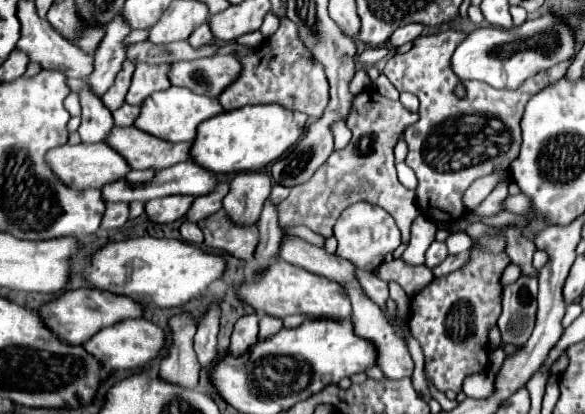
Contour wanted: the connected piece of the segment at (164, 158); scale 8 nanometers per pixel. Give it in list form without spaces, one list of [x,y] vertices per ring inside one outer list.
[[[113,128],[111,138],[107,138],[109,146],[115,146],[131,162],[133,170],[153,170],[161,172],[179,162],[191,160],[191,142],[173,144],[151,134],[143,134],[143,130],[129,128],[117,130]]]

